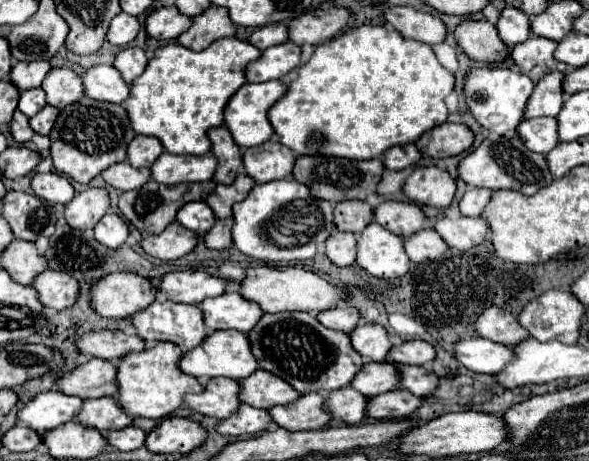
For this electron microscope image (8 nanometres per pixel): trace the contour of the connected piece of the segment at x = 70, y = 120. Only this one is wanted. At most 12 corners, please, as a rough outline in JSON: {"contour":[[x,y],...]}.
{"contour":[[81,98],[49,138],[55,170],[89,184],[127,160],[123,106]]}

